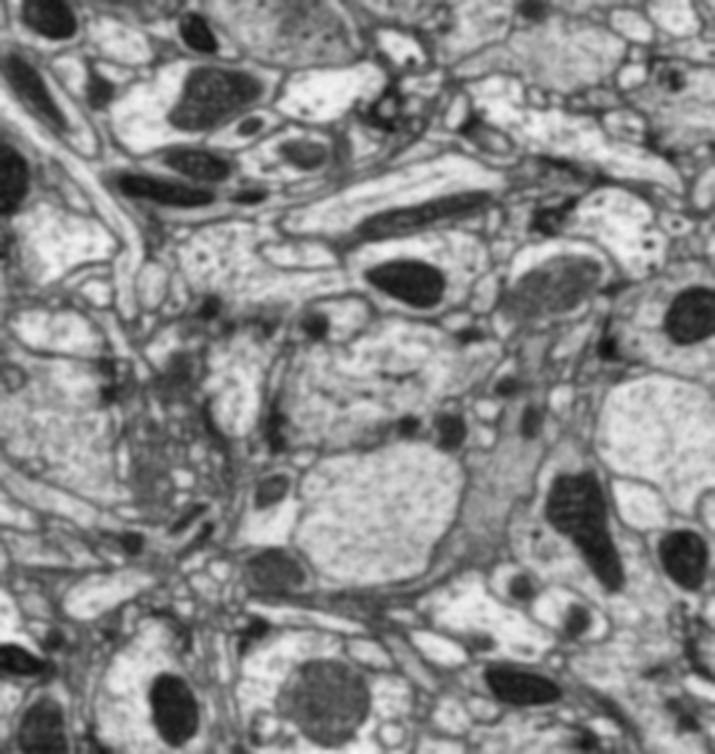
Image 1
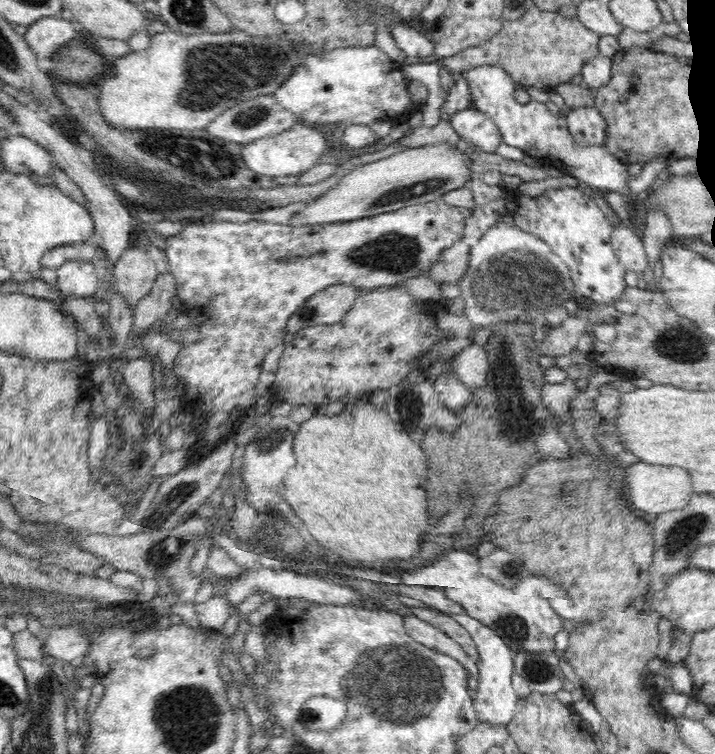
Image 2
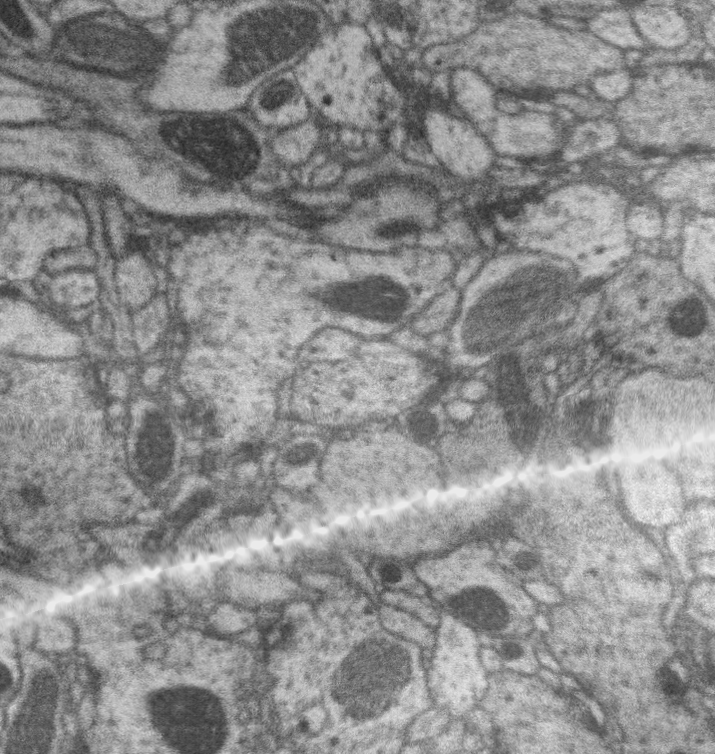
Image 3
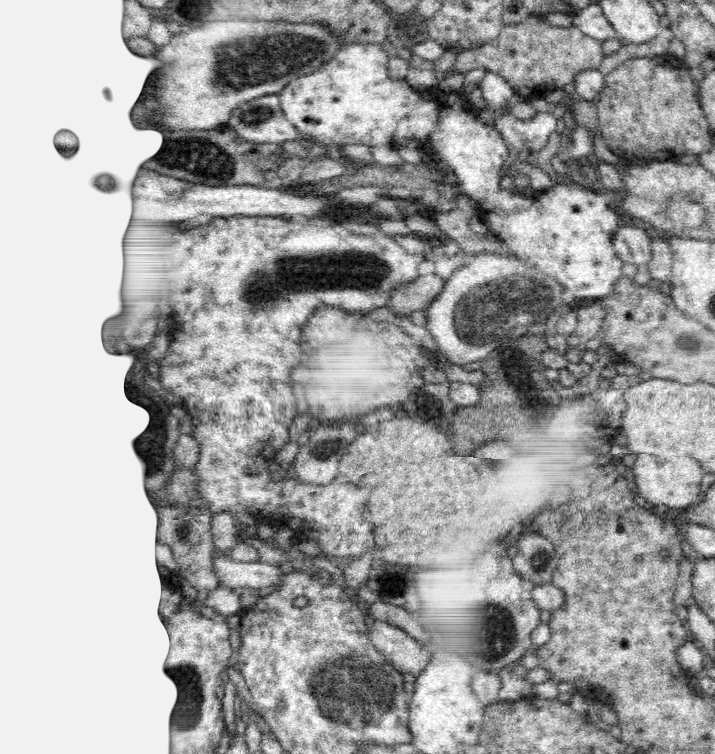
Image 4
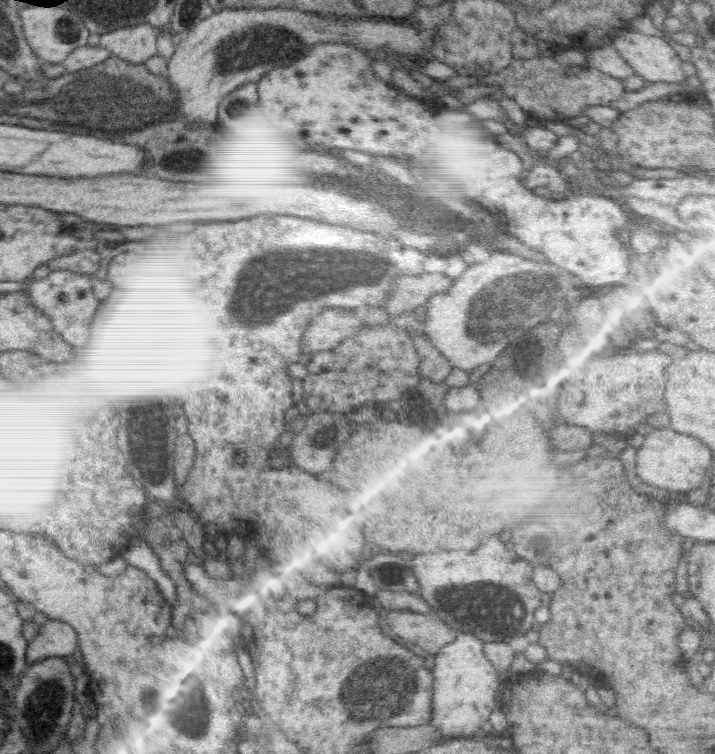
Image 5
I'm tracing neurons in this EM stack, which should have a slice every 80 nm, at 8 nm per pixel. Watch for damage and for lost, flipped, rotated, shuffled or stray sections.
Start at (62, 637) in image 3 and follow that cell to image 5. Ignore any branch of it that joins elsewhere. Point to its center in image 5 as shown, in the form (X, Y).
(58, 638)

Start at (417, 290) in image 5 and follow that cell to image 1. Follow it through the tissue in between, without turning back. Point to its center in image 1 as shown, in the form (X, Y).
(486, 293)

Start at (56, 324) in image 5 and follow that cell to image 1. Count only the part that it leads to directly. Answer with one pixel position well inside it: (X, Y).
(100, 293)

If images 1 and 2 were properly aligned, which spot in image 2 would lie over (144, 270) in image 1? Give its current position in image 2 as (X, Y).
(129, 261)

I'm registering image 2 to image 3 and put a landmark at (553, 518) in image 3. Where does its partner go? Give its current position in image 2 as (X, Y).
(541, 519)

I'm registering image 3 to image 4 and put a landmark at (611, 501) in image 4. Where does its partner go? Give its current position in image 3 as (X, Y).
(595, 515)

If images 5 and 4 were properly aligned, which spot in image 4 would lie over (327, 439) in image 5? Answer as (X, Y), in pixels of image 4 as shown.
(340, 443)

